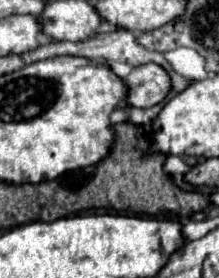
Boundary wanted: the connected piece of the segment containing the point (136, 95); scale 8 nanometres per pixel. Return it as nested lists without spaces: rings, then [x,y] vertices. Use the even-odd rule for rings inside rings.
[[[142,64],[132,70],[128,78],[124,78],[128,86],[126,104],[138,108],[152,108],[160,104],[172,90],[172,82],[168,72],[158,64]]]

